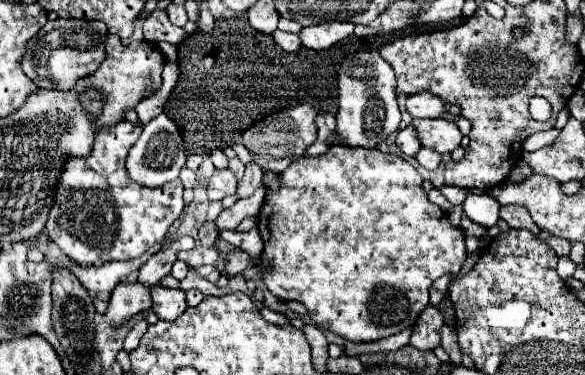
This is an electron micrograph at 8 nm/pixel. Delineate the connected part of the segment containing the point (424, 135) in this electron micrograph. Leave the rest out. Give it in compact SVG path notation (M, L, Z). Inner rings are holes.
M415 118L411 122L419 132L419 142L425 148L437 150L439 154L453 152L461 142L461 132L451 120L441 118Z

